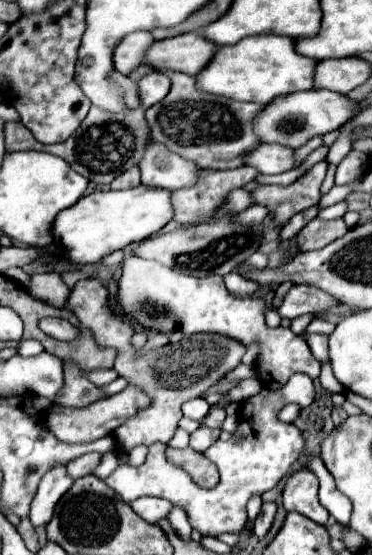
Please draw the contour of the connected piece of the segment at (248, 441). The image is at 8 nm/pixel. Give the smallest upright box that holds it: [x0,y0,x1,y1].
[105,374,315,536]

